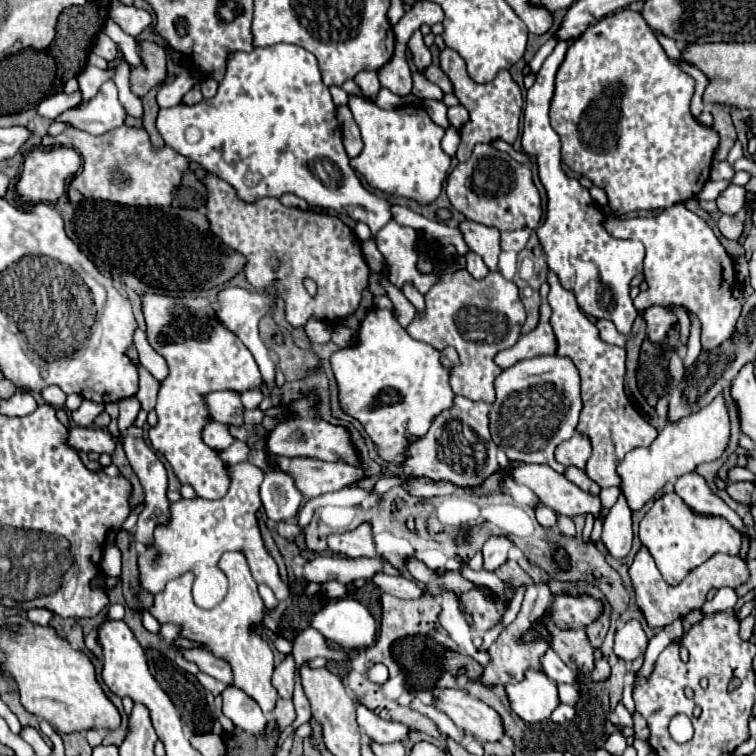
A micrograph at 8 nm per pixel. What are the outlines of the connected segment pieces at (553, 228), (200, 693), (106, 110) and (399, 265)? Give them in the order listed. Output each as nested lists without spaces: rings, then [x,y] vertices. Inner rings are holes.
[[[565,39],[559,41],[553,53],[545,59],[541,71],[537,73],[537,79],[533,87],[527,91],[527,105],[525,105],[525,119],[523,119],[523,149],[529,155],[535,155],[537,167],[539,167],[539,177],[541,183],[547,189],[547,217],[545,223],[537,229],[539,241],[545,249],[547,255],[547,265],[551,271],[557,273],[561,285],[569,291],[575,293],[577,303],[581,311],[595,319],[609,319],[615,323],[617,331],[627,335],[631,331],[631,325],[637,317],[637,309],[633,307],[633,301],[629,297],[631,289],[631,279],[643,271],[643,257],[645,257],[645,247],[641,241],[623,241],[615,239],[613,235],[607,233],[605,229],[605,213],[603,209],[593,201],[589,191],[581,187],[581,183],[573,177],[567,177],[567,173],[561,169],[561,159],[559,159],[559,135],[553,131],[549,125],[549,105],[553,99],[555,91],[555,73],[559,65],[565,59],[567,49],[575,43],[575,39]],[[571,257],[589,261],[597,265],[599,273],[597,277],[589,279],[579,291],[575,291],[575,269],[571,265]]]
[[[147,647],[145,655],[151,675],[157,679],[161,689],[171,697],[171,701],[181,713],[183,723],[193,733],[211,733],[213,715],[205,709],[205,689],[195,679],[195,675],[183,671],[175,665],[175,661],[171,661],[153,647]]]
[[[113,81],[101,85],[99,93],[85,107],[73,107],[55,121],[69,121],[71,127],[83,127],[91,135],[101,135],[125,121],[125,109],[117,101],[117,87]]]
[[[391,221],[375,235],[375,241],[385,259],[391,283],[397,287],[403,287],[403,283],[415,283],[421,293],[427,293],[435,285],[435,271],[419,273],[415,267],[417,249],[421,247],[421,235],[415,229]]]

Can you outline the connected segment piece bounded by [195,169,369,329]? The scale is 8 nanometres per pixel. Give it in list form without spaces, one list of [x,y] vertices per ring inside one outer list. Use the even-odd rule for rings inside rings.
[[[201,169],[195,173],[209,189],[207,209],[211,231],[249,259],[243,273],[253,287],[259,289],[275,283],[281,289],[285,315],[293,327],[303,329],[313,315],[335,325],[341,317],[351,315],[359,307],[361,293],[369,285],[369,267],[361,253],[361,241],[345,223],[327,213],[285,207],[275,197],[247,203],[241,201],[235,189],[223,179],[207,175]],[[305,277],[317,283],[315,297],[305,291]]]

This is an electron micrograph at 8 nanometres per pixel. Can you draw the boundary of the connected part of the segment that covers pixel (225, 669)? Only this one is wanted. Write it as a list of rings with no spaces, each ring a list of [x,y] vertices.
[[[191,649],[191,651],[181,651],[189,661],[195,661],[203,673],[219,679],[219,681],[225,681],[225,683],[231,683],[233,681],[233,671],[231,671],[231,665],[229,661],[209,653],[209,651],[201,651],[201,649]]]

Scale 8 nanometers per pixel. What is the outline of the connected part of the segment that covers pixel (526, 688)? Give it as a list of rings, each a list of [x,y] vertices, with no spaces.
[[[527,671],[521,683],[505,689],[513,711],[527,723],[547,721],[559,705],[557,685],[543,671]]]

